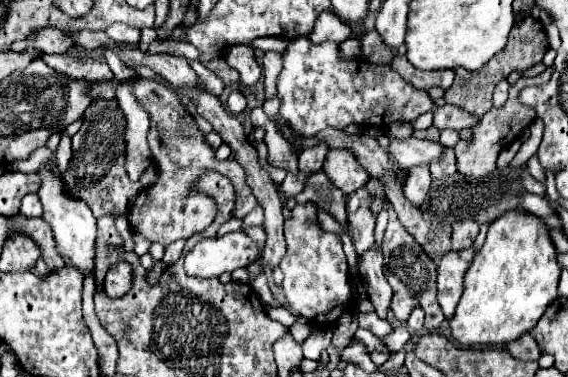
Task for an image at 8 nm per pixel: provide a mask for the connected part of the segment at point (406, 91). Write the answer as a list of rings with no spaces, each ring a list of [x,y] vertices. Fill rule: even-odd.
[[[293,38],[283,52],[283,70],[277,78],[277,90],[281,100],[279,114],[291,128],[295,142],[291,142],[293,150],[299,152],[299,140],[313,138],[317,132],[327,126],[343,130],[349,124],[363,124],[367,128],[379,126],[385,128],[393,122],[413,122],[421,114],[433,114],[433,126],[437,128],[453,128],[463,130],[473,126],[479,118],[457,110],[457,106],[437,106],[429,92],[409,86],[395,70],[389,66],[371,64],[365,58],[345,58],[339,50],[337,42],[313,44],[309,38]]]

